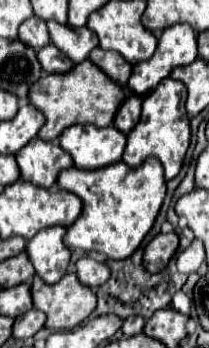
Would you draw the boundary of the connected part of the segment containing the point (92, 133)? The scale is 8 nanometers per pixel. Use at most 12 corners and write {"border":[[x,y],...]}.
{"border":[[72,125],[60,145],[80,169],[122,159],[112,125]]}

